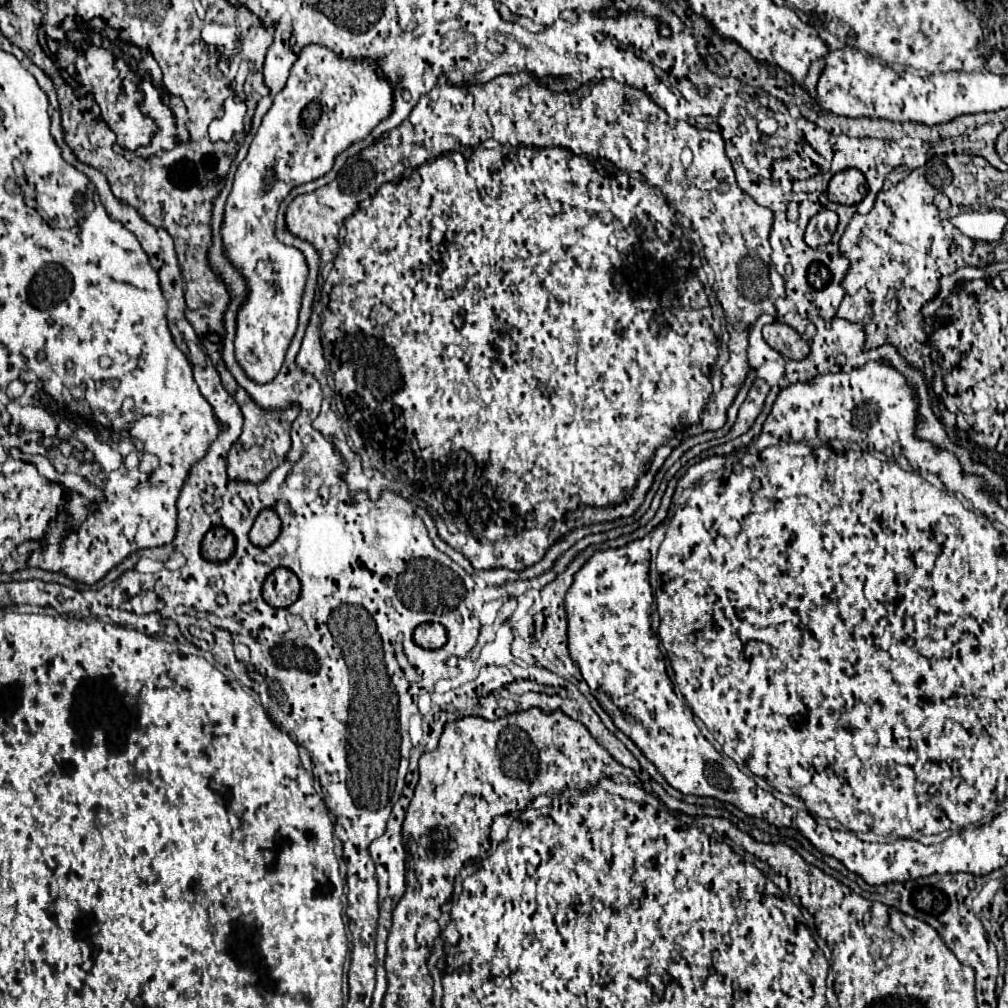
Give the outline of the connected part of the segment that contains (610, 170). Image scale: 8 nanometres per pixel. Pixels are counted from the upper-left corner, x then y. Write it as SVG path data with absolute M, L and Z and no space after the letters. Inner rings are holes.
M529 74L497 76L483 84L463 86L455 86L447 80L447 76L441 76L435 88L417 102L405 122L383 134L369 148L351 156L337 174L335 182L329 182L315 192L297 196L287 208L285 222L291 234L315 246L321 258L321 268L325 268L325 264L337 256L333 266L327 270L329 274L319 286L317 300L313 302L313 310L321 314L321 322L309 320L301 350L297 354L297 366L319 380L321 388L335 404L339 418L347 426L347 434L341 434L345 440L341 442L341 436L335 436L335 430L339 432L343 426L337 418L333 418L335 412L331 412L331 404L327 410L327 398L323 396L319 418L325 418L323 422L317 418L315 426L321 434L329 432L325 436L333 438L331 442L347 466L343 480L349 488L349 494L355 496L359 492L367 492L371 500L377 500L385 490L389 490L411 500L415 506L423 506L435 520L441 540L461 552L477 570L509 568L521 572L541 562L549 548L567 532L579 526L591 526L595 522L632 516L643 503L655 475L671 454L673 448L670 446L680 445L681 439L675 437L677 432L683 432L690 426L685 435L690 437L723 428L727 410L749 372L749 328L761 314L775 314L775 300L785 296L785 282L769 258L773 212L765 206L759 206L737 186L735 172L725 156L721 134L711 130L699 132L687 122L671 120L667 112L651 102L641 90L613 78L585 82L573 92L553 92ZM529 146L551 148L537 150ZM683 148L693 152L693 162L689 166L683 166L681 162ZM655 186L659 186L667 198L653 190ZM669 204L675 204L675 208L693 222L693 230L701 236L705 246L707 264L715 272L713 292L717 294L723 310L735 310L731 314L737 314L737 338L733 338L733 346L729 346L731 358L723 370L723 388L713 396L713 402L709 402L709 398L713 394L711 370L719 358L721 346L719 314L713 310L713 302L705 292L705 270L703 264L697 264L697 254L691 248L691 230L681 224L677 210L673 210ZM347 440L353 440L351 446Z

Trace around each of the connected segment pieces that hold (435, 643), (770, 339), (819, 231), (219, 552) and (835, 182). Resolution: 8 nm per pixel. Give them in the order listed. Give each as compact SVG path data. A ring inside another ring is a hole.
M429 622L429 624L421 624L415 628L413 640L417 646L433 650L433 648L441 648L447 642L447 634L445 634L445 628L441 624Z
M769 324L763 328L765 342L781 356L791 360L803 360L809 354L809 344L785 324Z
M821 210L819 214L815 214L809 224L807 224L807 230L805 230L805 242L811 246L811 248L819 248L823 244L827 244L837 228L837 214L831 212L831 210Z
M213 528L205 534L201 544L201 556L209 562L225 562L235 552L235 538L227 528Z
M855 168L841 170L833 174L827 194L829 194L829 200L837 204L859 204L867 194L865 176Z

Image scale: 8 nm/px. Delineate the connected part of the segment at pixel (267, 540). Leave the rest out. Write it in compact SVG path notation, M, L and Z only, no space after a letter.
M267 508L267 510L261 510L261 514L257 516L257 520L249 532L249 540L253 546L267 548L277 540L279 532L281 532L281 520L275 510Z

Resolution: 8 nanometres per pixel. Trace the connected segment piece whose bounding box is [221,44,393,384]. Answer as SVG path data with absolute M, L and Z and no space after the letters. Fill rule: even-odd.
M307 46L297 62L291 68L289 80L285 88L275 96L273 106L265 114L253 142L249 148L249 154L245 160L239 164L233 180L231 194L225 204L225 216L221 224L221 238L223 238L223 252L225 258L231 262L233 268L241 272L241 276L247 282L247 296L237 312L237 334L235 334L235 358L239 366L243 368L245 376L253 380L255 384L269 384L275 380L283 366L285 350L297 330L297 316L299 316L299 306L301 306L301 296L307 280L307 264L305 258L301 256L299 250L283 246L275 234L275 216L277 208L283 202L283 198L291 192L291 188L317 180L319 176L327 174L333 168L335 156L345 150L349 144L359 142L365 138L383 118L389 116L391 104L393 104L393 94L391 86L379 78L375 72L375 66L371 62L349 62L349 60L339 60L331 50L325 50L323 46ZM319 100L321 102L321 120L313 128L303 128L301 126L301 110L311 102Z

